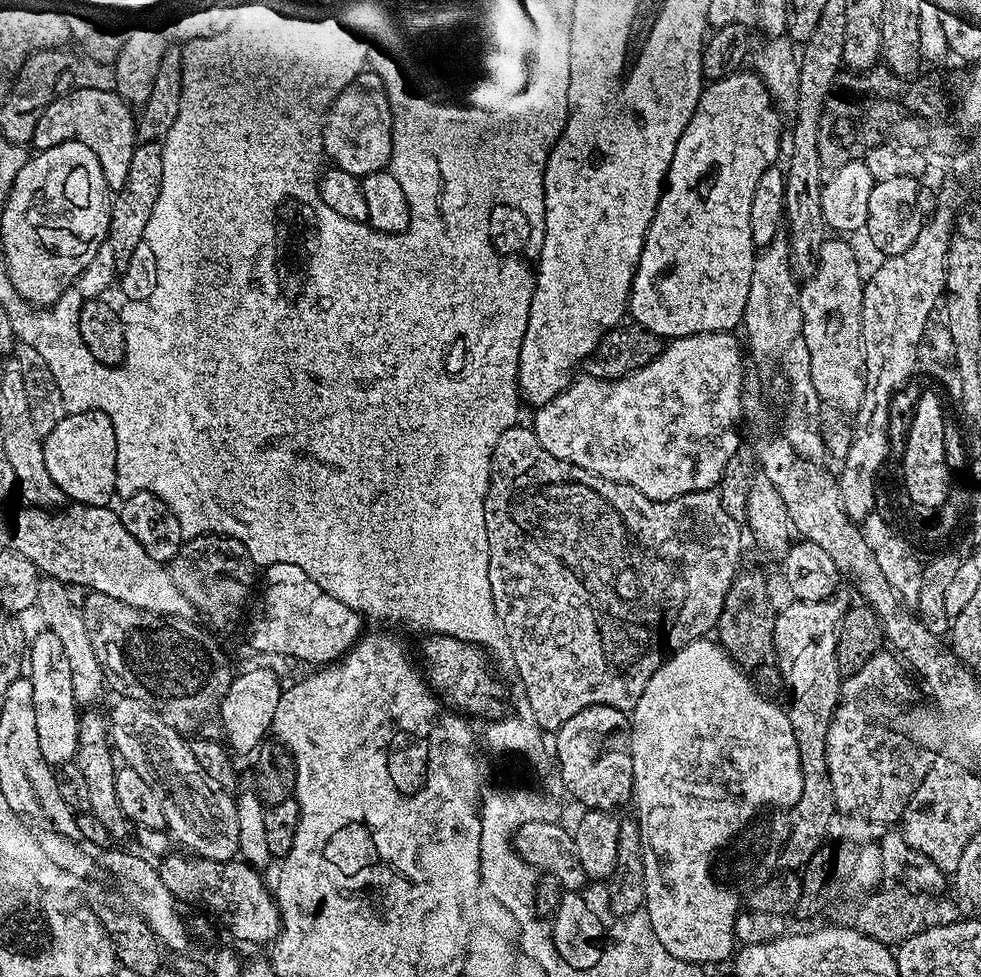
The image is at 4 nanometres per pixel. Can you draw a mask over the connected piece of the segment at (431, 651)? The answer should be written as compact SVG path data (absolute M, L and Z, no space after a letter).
M429 635L424 644L424 656L432 669L427 669L426 676L433 689L449 705L454 706L455 711L469 717L485 716L485 721L499 720L505 715L504 704L496 695L500 688L492 677L492 668L488 665L489 657L485 649L476 647L475 644L467 644L458 638L449 636Z

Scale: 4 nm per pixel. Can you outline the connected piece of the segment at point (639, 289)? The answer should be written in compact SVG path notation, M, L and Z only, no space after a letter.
M741 70L732 76L709 83L706 91L700 95L700 106L694 110L682 138L678 138L678 150L674 150L666 187L660 196L660 210L654 214L652 229L646 234L644 253L641 254L636 267L636 283L632 286L632 296L628 300L628 312L636 315L635 323L639 327L650 330L655 336L663 337L665 341L703 332L732 332L733 329L741 327L746 310L748 275L754 270L757 254L752 238L748 235L748 203L754 198L754 186L758 186L758 178L762 178L766 169L773 167L779 161L776 159L780 156L780 115L782 115L781 109L774 106L768 87L752 70Z

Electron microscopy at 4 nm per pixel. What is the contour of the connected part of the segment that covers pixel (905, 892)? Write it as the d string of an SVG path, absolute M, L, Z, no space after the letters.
M884 886L869 891L865 896L868 897L856 908L854 927L862 934L889 946L899 946L903 940L908 940L922 930L952 924L962 916L961 909L951 899L948 901L940 896L928 896L925 892L909 890L904 886Z

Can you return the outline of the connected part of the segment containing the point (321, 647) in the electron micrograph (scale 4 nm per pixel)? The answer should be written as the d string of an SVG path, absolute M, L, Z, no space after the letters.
M290 562L269 564L262 572L264 597L252 620L252 644L272 656L297 656L312 666L327 666L352 649L365 631L365 617L346 602L338 602L302 566Z

